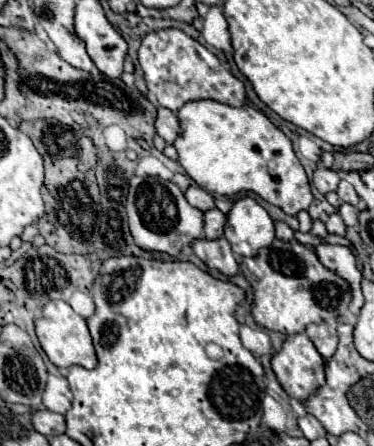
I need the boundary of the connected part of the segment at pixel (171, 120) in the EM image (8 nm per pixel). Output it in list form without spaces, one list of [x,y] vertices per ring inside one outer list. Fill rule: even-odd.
[[[159,107],[159,117],[157,117],[157,135],[165,139],[167,145],[173,145],[173,141],[179,135],[179,121],[177,115],[165,107]]]

